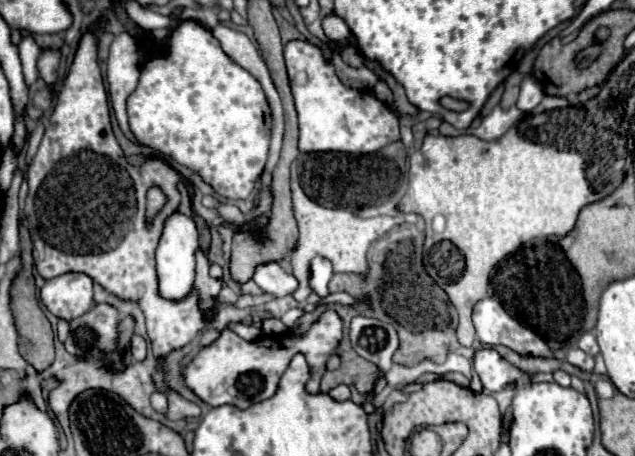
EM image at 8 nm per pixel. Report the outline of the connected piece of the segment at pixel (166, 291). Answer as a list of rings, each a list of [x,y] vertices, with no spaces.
[[[174,213],[164,225],[164,233],[156,249],[158,295],[170,301],[182,301],[186,295],[190,295],[190,291],[194,289],[194,275],[196,275],[194,271],[196,249],[198,249],[198,231],[196,231],[194,221],[182,213]]]

